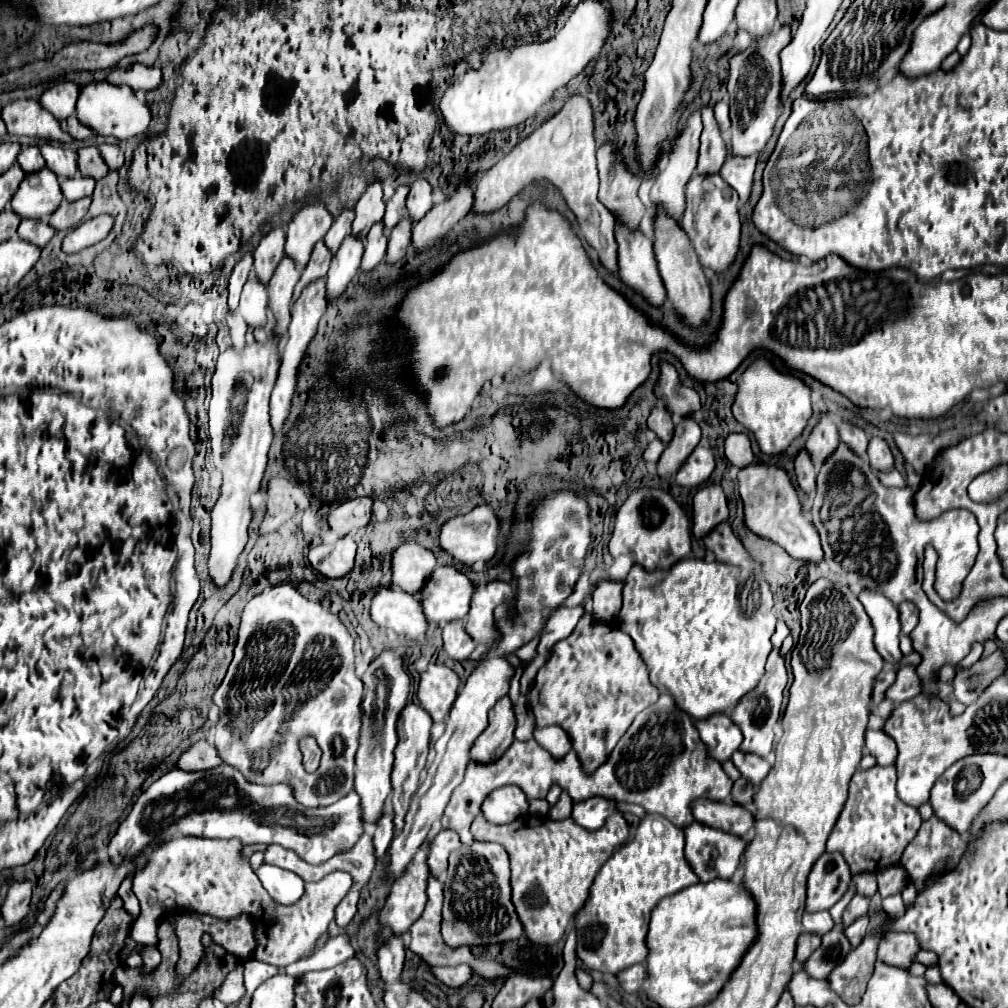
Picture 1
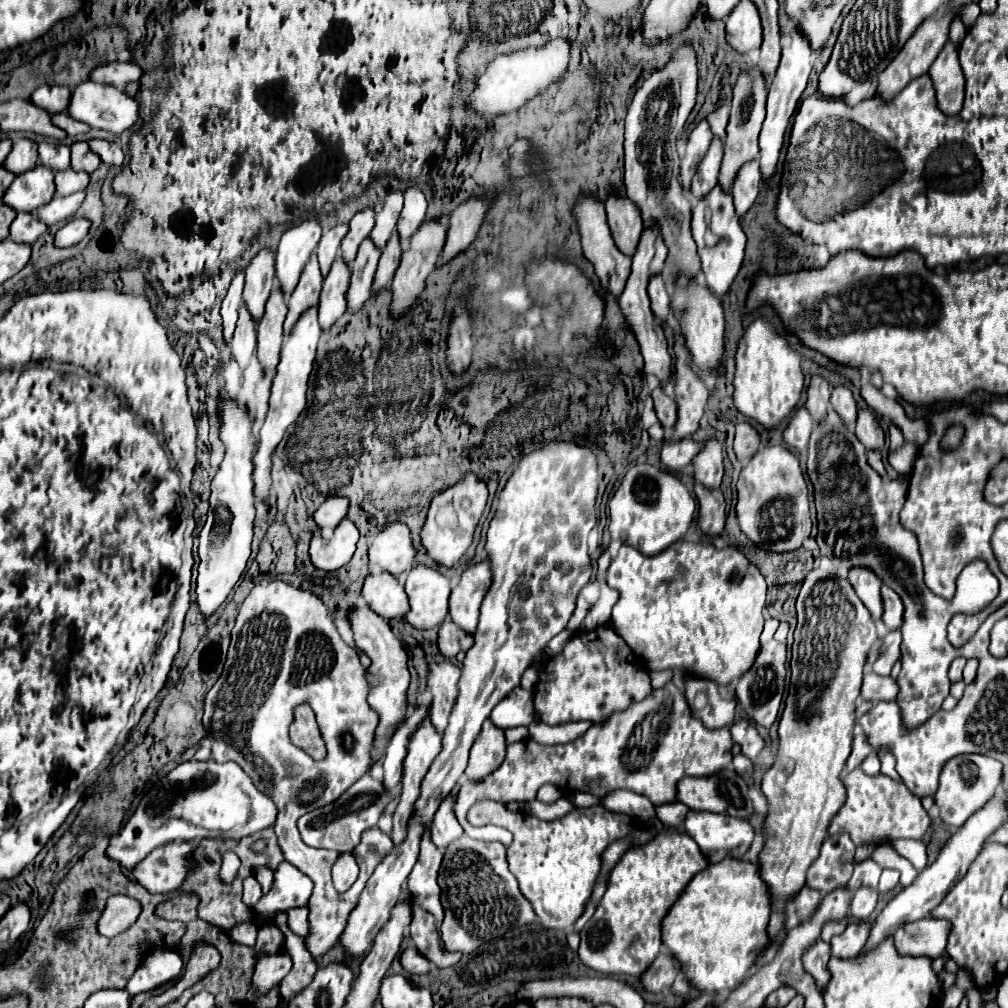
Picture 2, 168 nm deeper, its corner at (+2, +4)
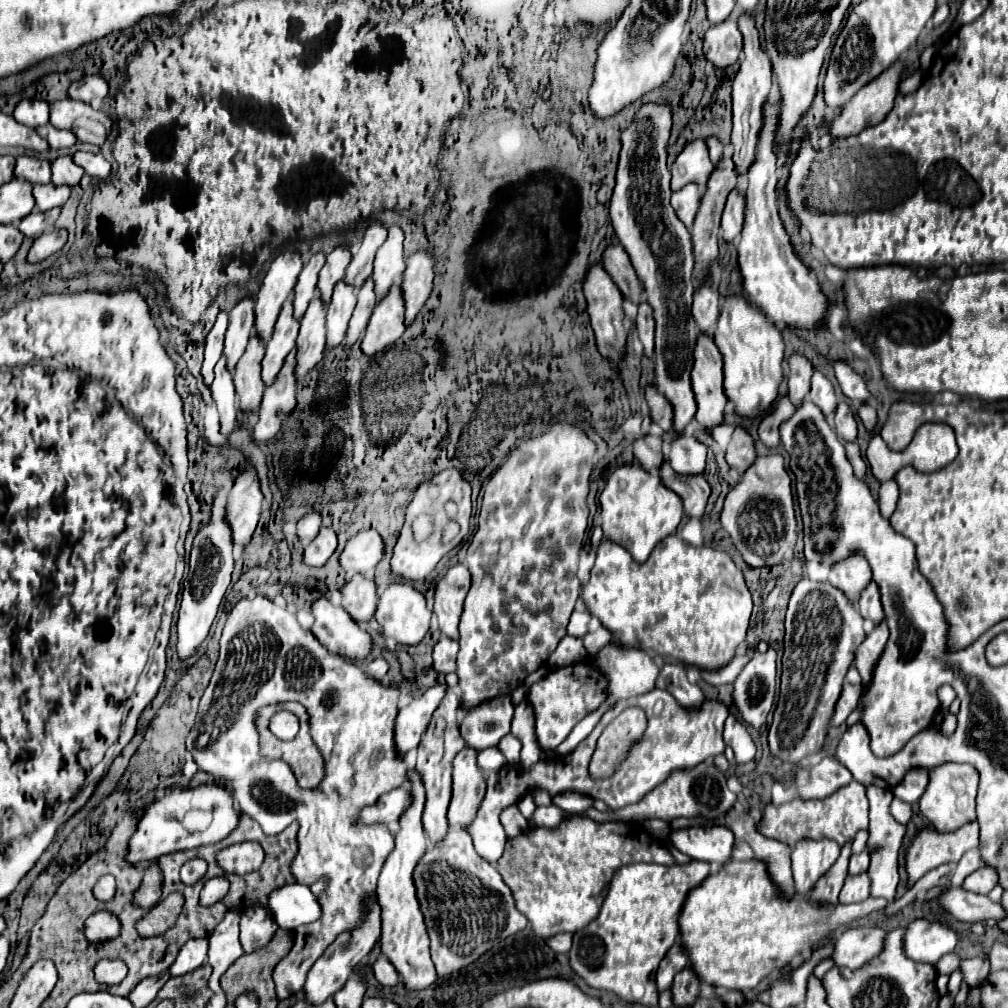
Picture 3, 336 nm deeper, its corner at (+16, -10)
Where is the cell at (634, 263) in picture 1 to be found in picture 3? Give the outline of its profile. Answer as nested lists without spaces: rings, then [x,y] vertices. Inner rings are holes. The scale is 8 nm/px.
[[[646,300],[640,302],[638,306],[636,328],[638,328],[638,338],[644,346],[644,354],[652,358],[654,356],[654,316],[652,316],[652,306]]]

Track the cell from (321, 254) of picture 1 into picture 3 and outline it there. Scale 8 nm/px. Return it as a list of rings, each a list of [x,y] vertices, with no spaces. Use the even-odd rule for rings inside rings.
[[[286,300],[282,306],[282,312],[278,316],[274,336],[266,346],[266,354],[262,360],[262,380],[266,386],[270,386],[276,380],[276,374],[280,372],[284,358],[290,350],[294,350],[296,336],[298,336],[300,322],[292,316],[292,300]]]

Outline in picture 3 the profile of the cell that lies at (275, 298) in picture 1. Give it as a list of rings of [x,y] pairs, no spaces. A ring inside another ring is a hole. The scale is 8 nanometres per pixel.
[[[252,334],[248,348],[240,358],[240,362],[236,364],[234,378],[232,378],[236,386],[236,394],[240,398],[242,412],[256,412],[262,402],[262,394],[266,388],[260,378],[262,356],[264,356],[264,342],[260,342],[256,334]]]

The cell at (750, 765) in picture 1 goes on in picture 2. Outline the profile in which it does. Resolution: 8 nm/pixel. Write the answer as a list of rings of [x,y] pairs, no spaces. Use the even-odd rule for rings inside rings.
[[[738,720],[730,728],[730,732],[732,732],[732,740],[736,744],[740,744],[742,754],[754,762],[758,752],[760,752],[760,748],[762,748],[762,738],[760,738],[758,730],[754,728],[754,724],[750,724],[748,720]]]

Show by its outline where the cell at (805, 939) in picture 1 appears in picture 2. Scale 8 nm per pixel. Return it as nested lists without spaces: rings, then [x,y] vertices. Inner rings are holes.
[[[818,938],[810,948],[806,948],[806,952],[802,954],[802,964],[804,970],[810,972],[816,980],[816,984],[822,988],[822,984],[826,984],[826,980],[830,978],[830,974],[826,972],[826,964],[830,960],[830,944],[826,944],[822,938]]]

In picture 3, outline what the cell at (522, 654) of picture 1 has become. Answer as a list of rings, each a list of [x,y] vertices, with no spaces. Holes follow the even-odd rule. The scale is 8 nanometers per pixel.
[[[566,636],[560,646],[556,648],[556,652],[552,654],[552,658],[548,660],[548,664],[552,668],[562,668],[562,666],[568,666],[572,662],[578,662],[578,660],[584,660],[588,656],[584,644],[582,644],[582,638],[572,638],[572,636]]]

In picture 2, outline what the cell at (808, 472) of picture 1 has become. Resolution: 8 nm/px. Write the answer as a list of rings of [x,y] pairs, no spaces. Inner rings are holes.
[[[796,408],[794,416],[790,416],[788,426],[784,430],[784,444],[798,452],[804,454],[808,450],[808,440],[812,432],[812,418],[804,408]]]

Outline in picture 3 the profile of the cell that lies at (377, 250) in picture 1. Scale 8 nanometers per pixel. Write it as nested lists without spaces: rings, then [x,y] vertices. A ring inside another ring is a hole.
[[[342,280],[336,284],[332,302],[326,314],[326,348],[336,348],[344,342],[348,320],[356,306],[356,290],[352,290]]]

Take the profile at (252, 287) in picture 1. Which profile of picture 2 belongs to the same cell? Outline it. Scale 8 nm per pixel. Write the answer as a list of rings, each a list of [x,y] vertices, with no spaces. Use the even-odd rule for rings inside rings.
[[[246,304],[240,306],[238,310],[238,322],[236,322],[236,330],[234,330],[234,336],[230,340],[230,348],[232,348],[232,354],[236,358],[236,362],[246,368],[248,362],[250,362],[250,356],[256,348],[256,324],[252,314],[246,312]]]

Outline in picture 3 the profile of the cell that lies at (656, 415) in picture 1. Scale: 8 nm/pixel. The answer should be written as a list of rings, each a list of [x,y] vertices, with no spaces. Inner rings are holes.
[[[650,384],[646,388],[646,400],[650,406],[650,416],[654,422],[658,422],[664,430],[672,430],[672,418],[674,418],[674,410],[672,404],[668,402],[666,396],[656,392],[656,386]]]

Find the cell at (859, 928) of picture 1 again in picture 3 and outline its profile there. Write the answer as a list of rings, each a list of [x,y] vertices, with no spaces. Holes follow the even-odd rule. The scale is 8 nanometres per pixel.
[[[866,872],[862,874],[848,874],[844,880],[844,886],[840,890],[840,904],[852,904],[862,902],[870,896],[870,878]]]

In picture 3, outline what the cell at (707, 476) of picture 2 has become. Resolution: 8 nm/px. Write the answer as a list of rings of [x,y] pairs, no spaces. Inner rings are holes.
[[[678,436],[672,442],[668,460],[676,472],[702,474],[706,466],[706,446],[694,436]]]

